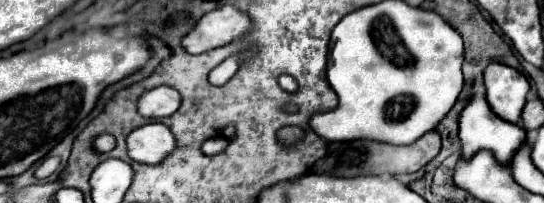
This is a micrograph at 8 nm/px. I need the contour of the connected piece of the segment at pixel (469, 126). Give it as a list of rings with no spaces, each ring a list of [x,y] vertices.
[[[476,94],[468,102],[466,110],[462,110],[460,114],[460,140],[462,140],[462,160],[470,160],[474,152],[490,150],[494,154],[494,160],[498,160],[498,164],[506,164],[510,168],[510,160],[514,158],[514,152],[518,152],[518,148],[526,144],[526,130],[520,128],[518,124],[510,124],[500,116],[496,116],[490,110],[484,94]]]

